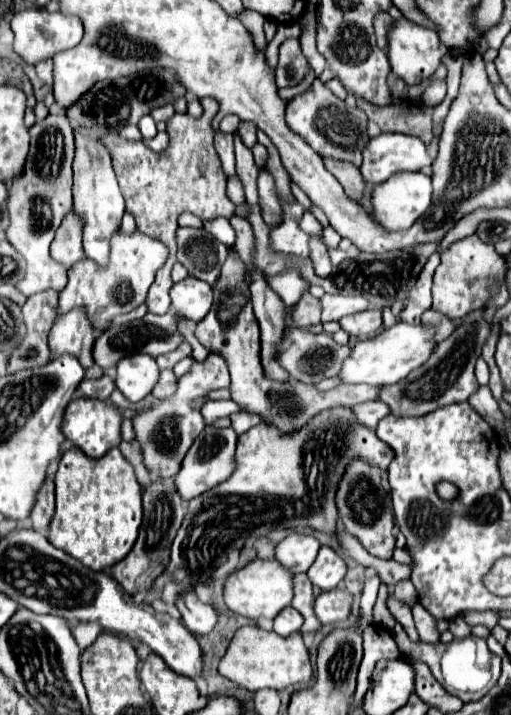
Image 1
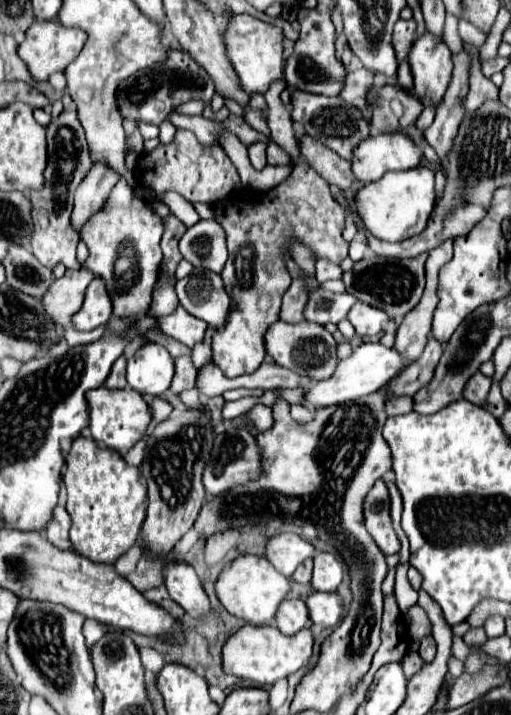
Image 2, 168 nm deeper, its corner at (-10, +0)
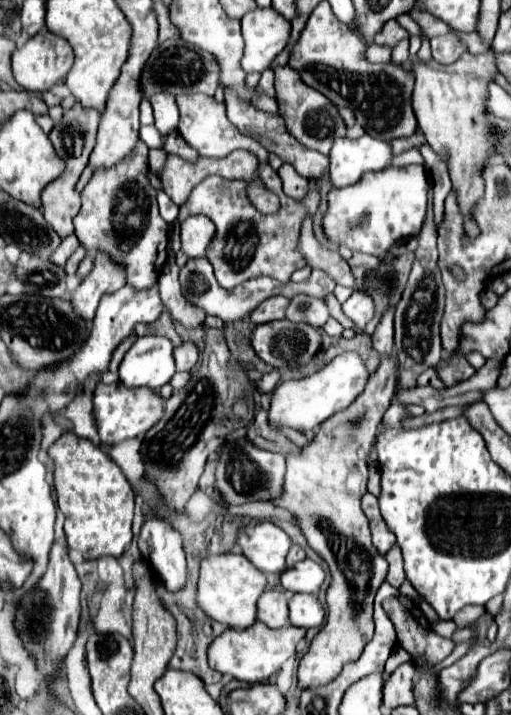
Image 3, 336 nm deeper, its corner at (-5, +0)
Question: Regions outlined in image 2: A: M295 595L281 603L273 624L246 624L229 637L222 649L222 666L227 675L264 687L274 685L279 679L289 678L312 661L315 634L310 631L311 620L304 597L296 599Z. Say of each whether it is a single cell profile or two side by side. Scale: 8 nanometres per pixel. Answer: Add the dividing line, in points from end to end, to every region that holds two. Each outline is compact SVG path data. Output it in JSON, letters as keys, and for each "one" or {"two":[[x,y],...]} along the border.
{"A":{"two":[[274,623],[279,630],[289,635],[303,627],[309,627]]}}

